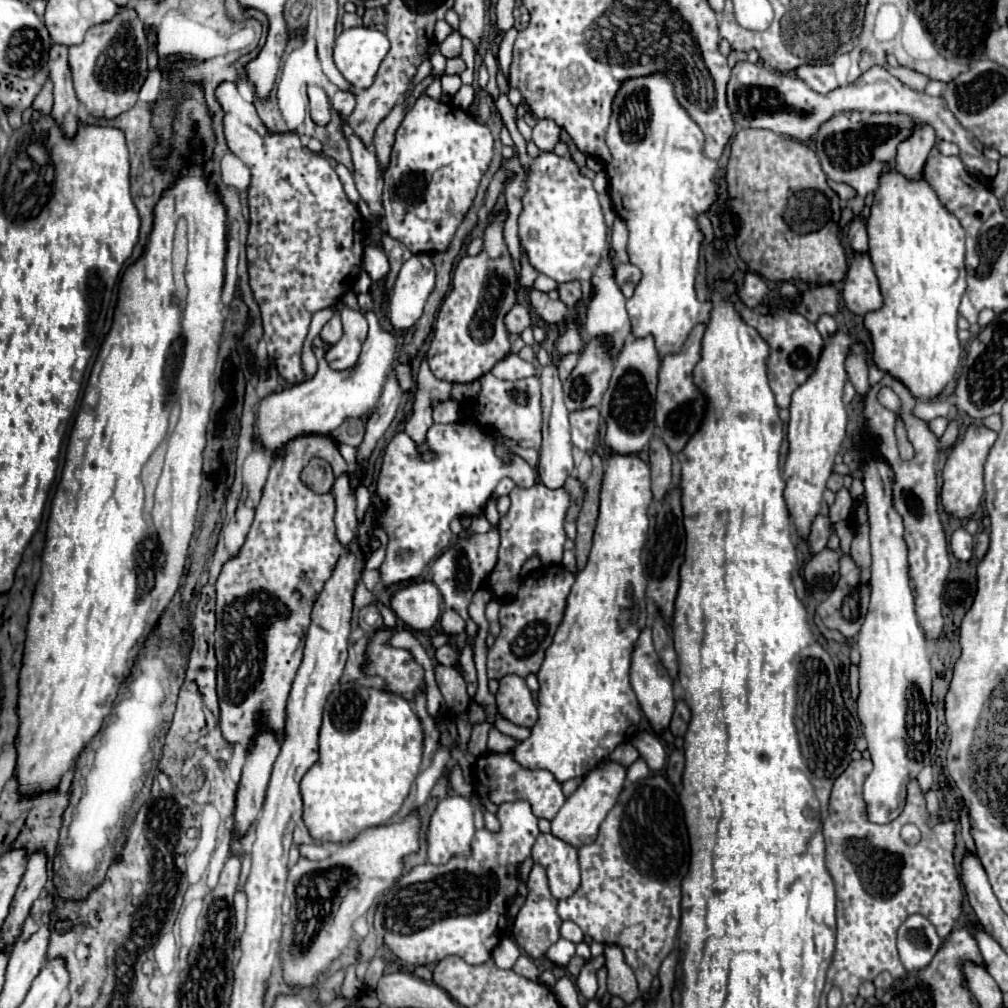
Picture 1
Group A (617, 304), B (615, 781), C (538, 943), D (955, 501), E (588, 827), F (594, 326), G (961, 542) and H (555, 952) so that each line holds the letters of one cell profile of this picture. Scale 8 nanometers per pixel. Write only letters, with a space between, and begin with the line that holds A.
A F
B E
C
D
G
H

